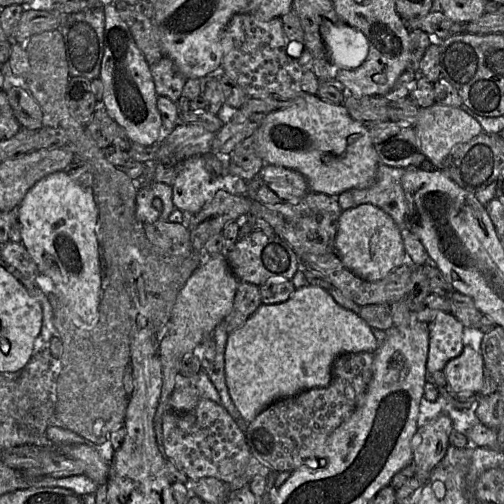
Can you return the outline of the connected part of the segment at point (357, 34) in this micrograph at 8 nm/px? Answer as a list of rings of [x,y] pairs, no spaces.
[[[325,20],[321,34],[331,62],[345,68],[356,68],[366,59],[368,41],[360,30],[342,22]]]

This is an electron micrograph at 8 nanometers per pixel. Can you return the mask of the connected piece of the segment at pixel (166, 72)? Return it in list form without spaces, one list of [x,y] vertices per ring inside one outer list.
[[[165,56],[151,65],[150,71],[158,96],[165,96],[177,102],[182,96],[187,79],[178,70],[173,60]]]

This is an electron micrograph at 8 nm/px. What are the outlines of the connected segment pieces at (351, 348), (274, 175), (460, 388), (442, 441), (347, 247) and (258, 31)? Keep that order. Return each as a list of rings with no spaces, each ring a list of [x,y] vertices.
[[[307,285],[296,289],[283,303],[261,304],[243,325],[229,333],[225,350],[226,385],[244,421],[250,423],[263,409],[278,400],[327,387],[331,380],[331,366],[339,355],[358,352],[375,354],[377,349],[372,328],[359,314],[340,306],[327,290]]]
[[[265,164],[258,176],[283,202],[297,203],[310,192],[306,178],[292,169]]]
[[[465,345],[462,353],[444,367],[447,387],[456,395],[477,395],[484,384],[484,362],[480,351]]]
[[[447,414],[438,415],[422,423],[413,445],[412,462],[415,476],[428,480],[431,472],[440,464],[449,447],[449,435],[453,424]]]
[[[369,203],[341,212],[335,237],[335,252],[346,268],[367,281],[378,281],[406,261],[403,240],[392,217]]]
[[[251,13],[236,14],[224,29],[221,44],[223,49],[222,71],[243,89],[248,98],[263,99],[271,102],[274,108],[278,109],[284,103],[301,95],[317,95],[320,80],[313,70],[304,67],[299,62],[299,58],[306,46],[287,40],[283,31],[281,17],[262,20]]]

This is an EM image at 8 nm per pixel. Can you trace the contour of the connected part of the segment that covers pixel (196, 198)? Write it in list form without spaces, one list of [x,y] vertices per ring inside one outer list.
[[[197,155],[175,164],[176,178],[172,185],[172,200],[175,208],[181,210],[186,217],[196,214],[208,204],[215,194],[211,192],[212,176],[206,168],[205,157]]]

